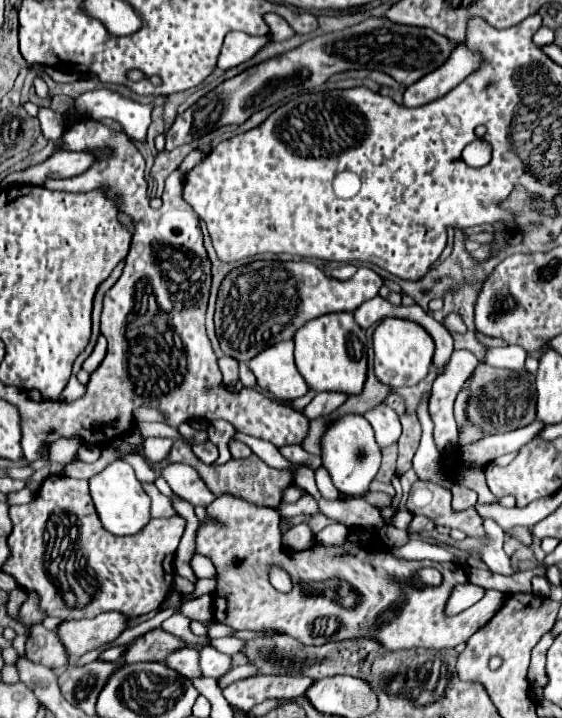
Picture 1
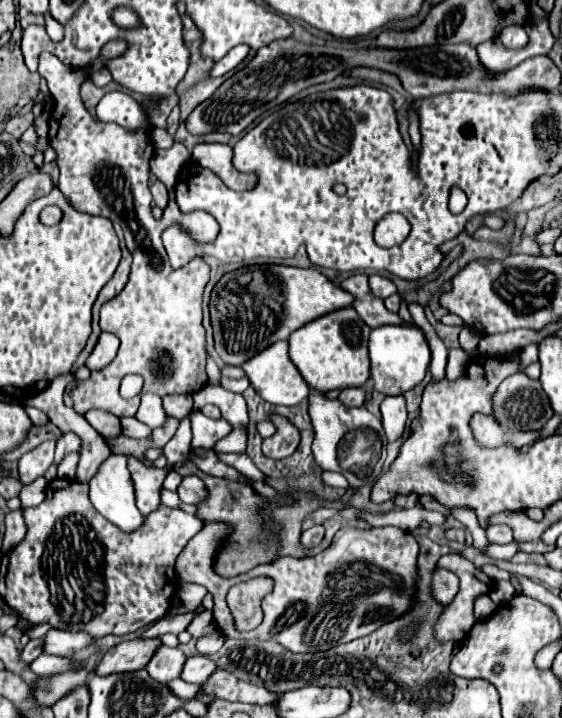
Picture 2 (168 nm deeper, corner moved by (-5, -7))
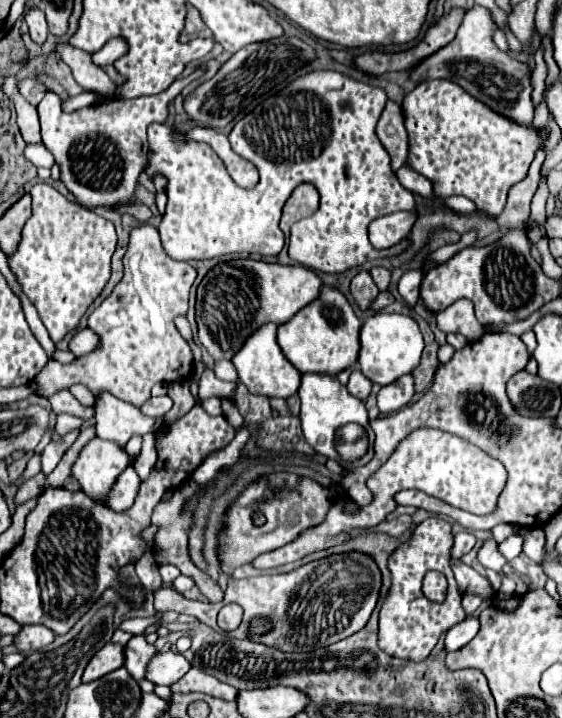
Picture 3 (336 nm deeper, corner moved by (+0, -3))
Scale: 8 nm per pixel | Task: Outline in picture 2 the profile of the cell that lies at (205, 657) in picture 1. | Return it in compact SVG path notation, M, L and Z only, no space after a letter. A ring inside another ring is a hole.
M192 656L186 660L180 678L184 682L192 682L192 684L202 684L204 678L208 678L208 674L212 674L212 670L216 668L216 664L212 660L208 660L206 656Z

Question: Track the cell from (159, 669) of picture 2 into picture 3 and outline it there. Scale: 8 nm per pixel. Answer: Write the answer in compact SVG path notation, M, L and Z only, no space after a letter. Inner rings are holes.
M133 636L125 646L125 668L135 680L145 680L147 662L151 662L155 654L155 644L149 644L145 636Z

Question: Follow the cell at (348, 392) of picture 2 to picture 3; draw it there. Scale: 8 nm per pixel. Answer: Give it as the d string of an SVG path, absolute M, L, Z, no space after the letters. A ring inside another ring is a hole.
M353 368L351 376L349 376L347 390L349 390L355 398L365 400L365 398L369 396L369 392L371 392L371 380L367 380L367 378L359 372L359 368Z

